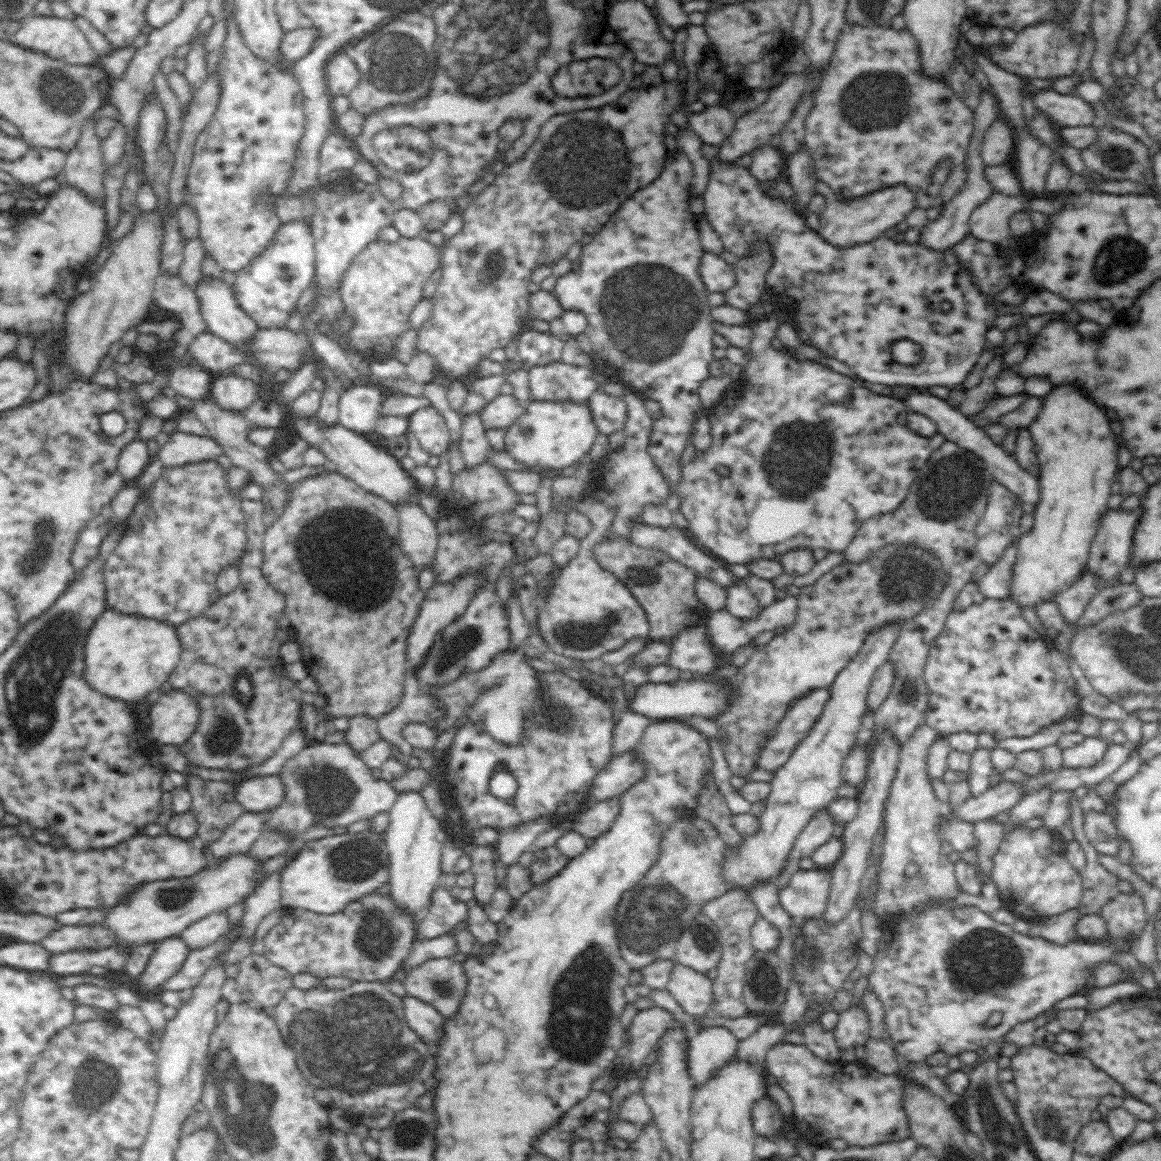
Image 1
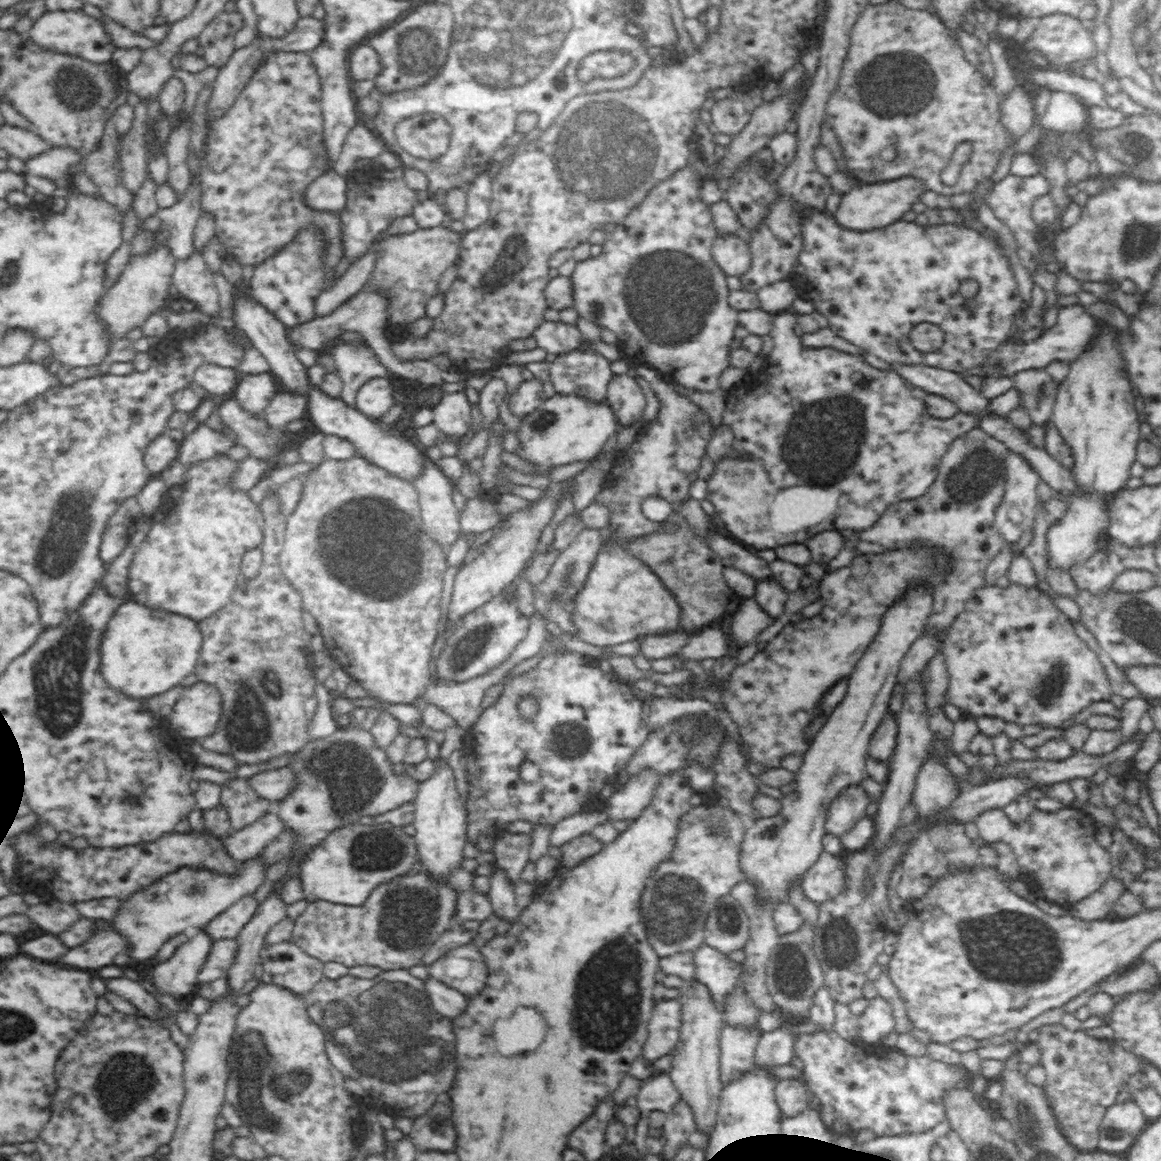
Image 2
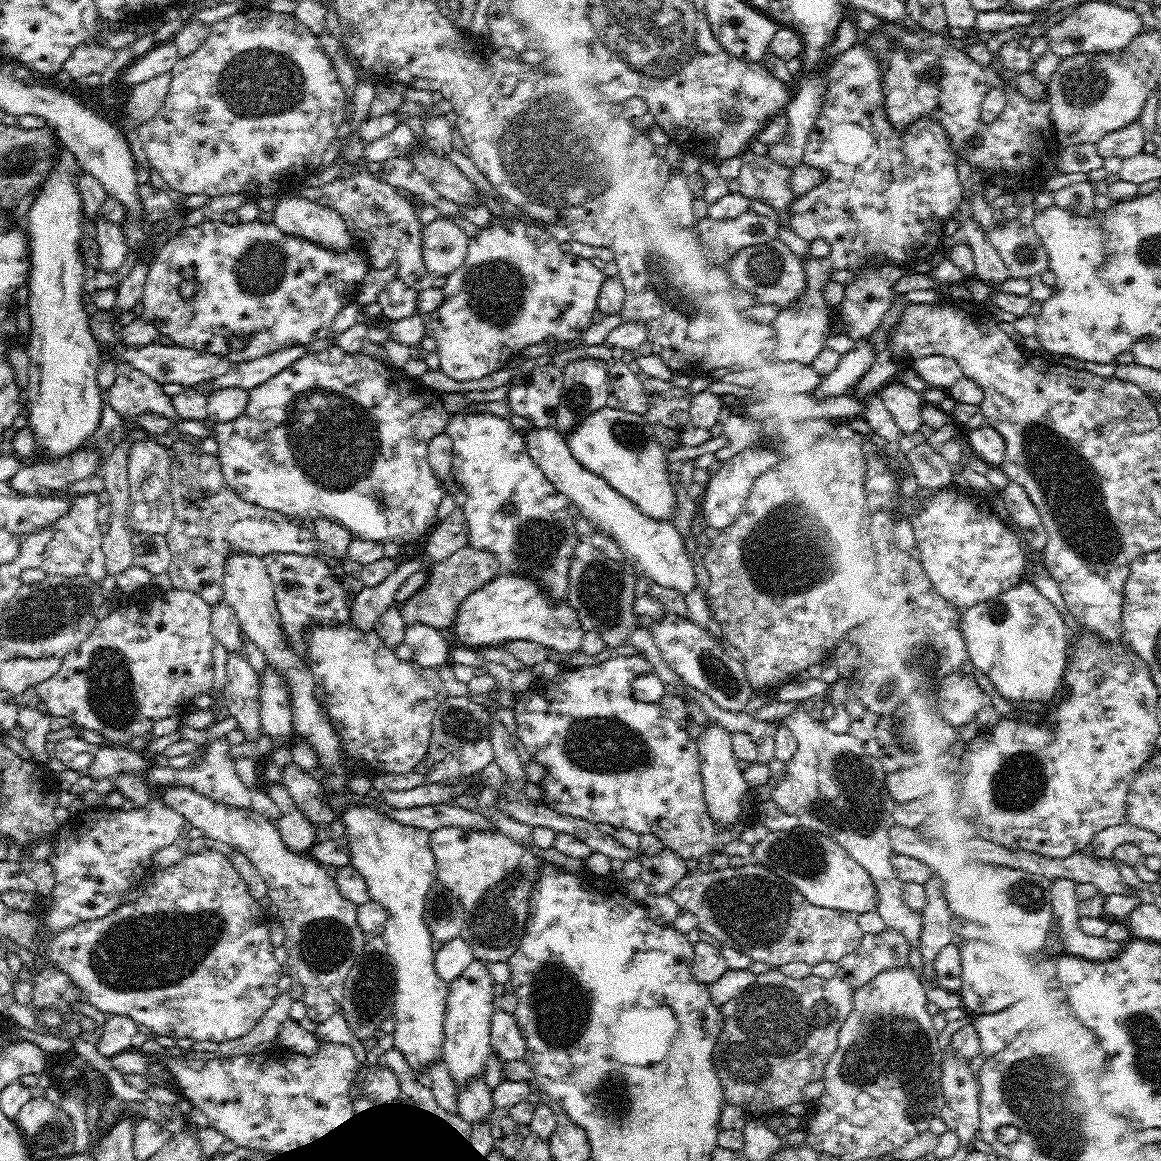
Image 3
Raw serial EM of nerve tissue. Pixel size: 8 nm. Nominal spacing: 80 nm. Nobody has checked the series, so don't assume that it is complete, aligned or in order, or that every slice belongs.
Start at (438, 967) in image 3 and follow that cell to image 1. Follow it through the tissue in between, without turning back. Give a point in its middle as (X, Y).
(692, 991)

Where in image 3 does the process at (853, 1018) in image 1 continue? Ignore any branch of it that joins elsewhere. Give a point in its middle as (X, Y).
(293, 1038)

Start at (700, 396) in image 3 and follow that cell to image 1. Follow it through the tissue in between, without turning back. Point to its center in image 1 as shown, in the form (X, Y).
(430, 430)

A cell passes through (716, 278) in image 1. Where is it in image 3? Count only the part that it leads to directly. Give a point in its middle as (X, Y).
(445, 247)

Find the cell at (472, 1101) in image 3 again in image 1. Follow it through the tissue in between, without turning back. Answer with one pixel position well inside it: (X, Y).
(644, 1157)

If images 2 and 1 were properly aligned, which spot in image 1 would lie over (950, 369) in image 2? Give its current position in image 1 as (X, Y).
(929, 382)

